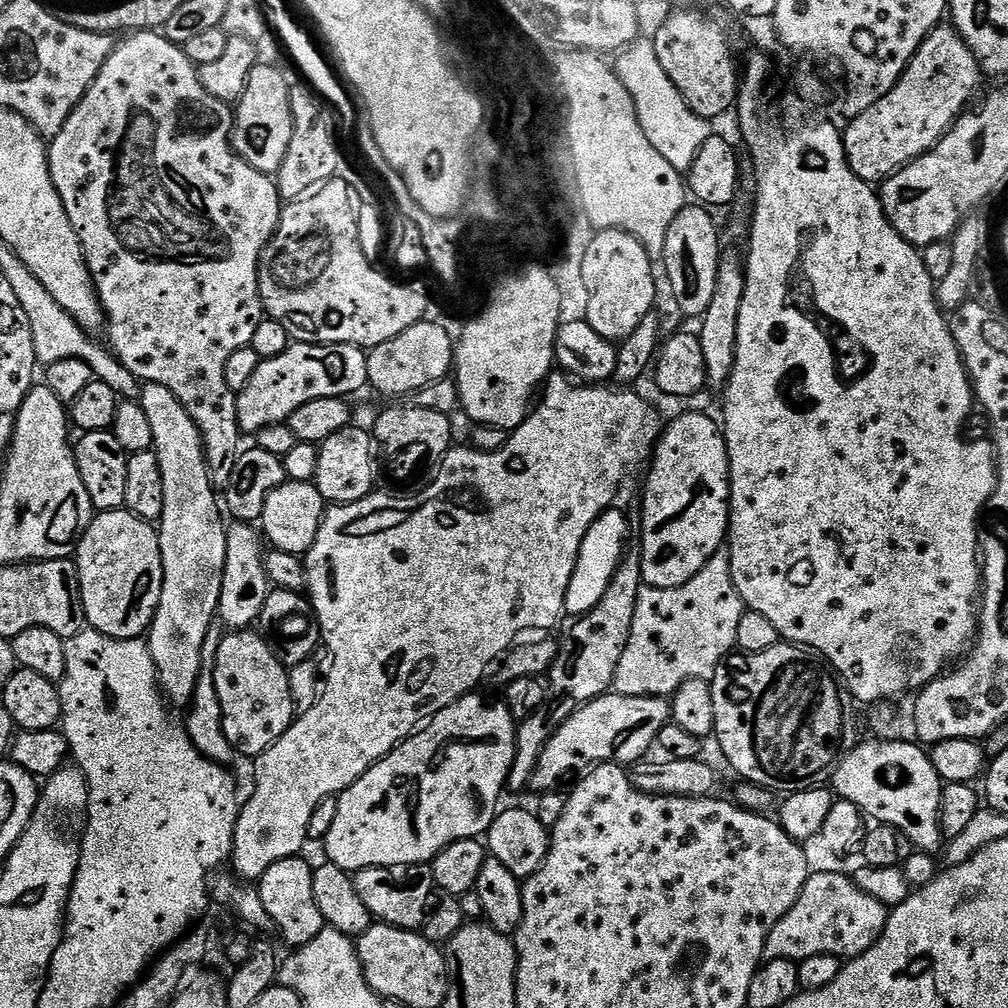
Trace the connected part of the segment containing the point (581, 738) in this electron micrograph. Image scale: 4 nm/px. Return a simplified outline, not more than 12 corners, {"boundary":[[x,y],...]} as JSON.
{"boundary":[[605,694],[544,743],[531,791],[631,766],[670,723],[659,696]]}

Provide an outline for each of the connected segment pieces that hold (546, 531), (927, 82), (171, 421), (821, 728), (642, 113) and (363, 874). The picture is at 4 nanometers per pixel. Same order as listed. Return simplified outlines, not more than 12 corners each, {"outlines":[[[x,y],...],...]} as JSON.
{"outlines":[[[547,377],[497,452],[325,511],[332,651],[255,757],[241,881],[555,629],[655,406]],[[951,26],[890,94],[847,121],[848,165],[876,186],[969,107],[980,62]],[[166,386],[139,402],[162,466],[162,598],[146,633],[187,705],[220,611],[228,528],[200,431]],[[791,642],[732,654],[714,740],[791,794],[840,765],[850,693]],[[651,39],[615,57],[650,146],[686,174],[714,134]],[[428,864],[364,868],[358,898],[379,923],[423,929]]]}

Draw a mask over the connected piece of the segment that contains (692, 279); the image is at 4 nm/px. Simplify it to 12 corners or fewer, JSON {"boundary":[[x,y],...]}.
{"boundary":[[689,203],[670,222],[662,265],[684,316],[718,282],[720,228]]}

